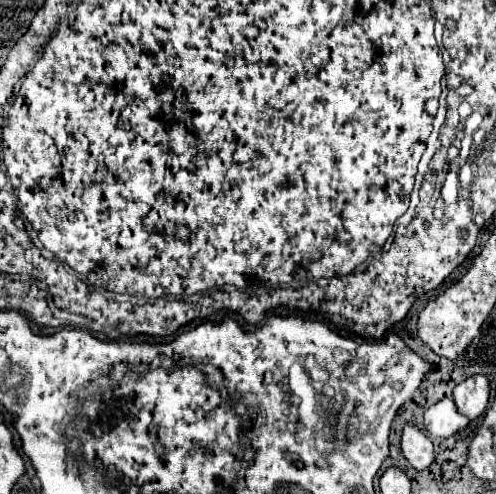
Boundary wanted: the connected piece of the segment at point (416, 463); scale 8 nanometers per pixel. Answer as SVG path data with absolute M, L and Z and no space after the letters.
M406 423L404 427L402 453L408 459L408 463L418 471L430 467L430 463L434 461L434 447L430 437L412 423Z

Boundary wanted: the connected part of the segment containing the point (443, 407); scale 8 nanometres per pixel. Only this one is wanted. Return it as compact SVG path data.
M442 399L434 405L430 405L424 413L424 429L432 437L452 437L458 431L462 431L470 421L458 413L456 403L452 399Z

